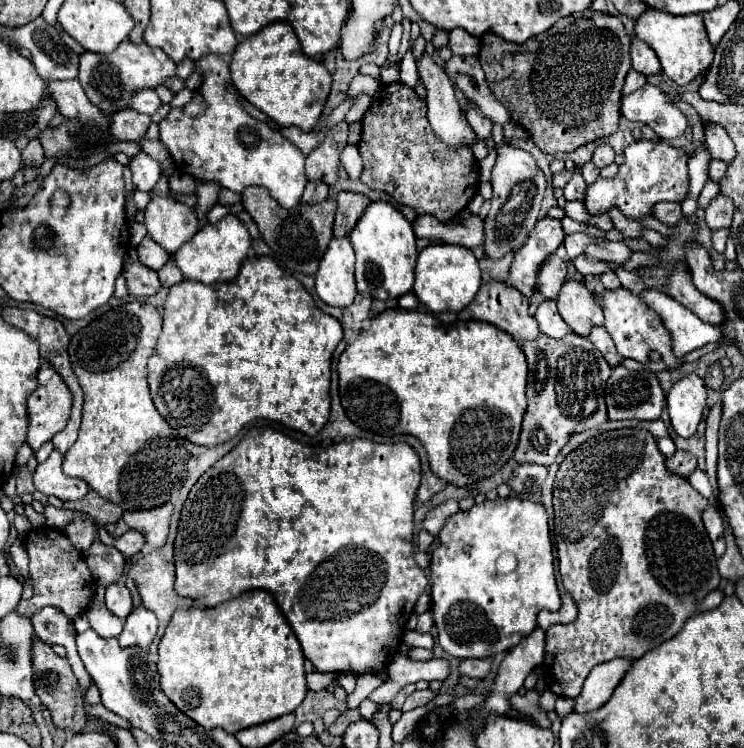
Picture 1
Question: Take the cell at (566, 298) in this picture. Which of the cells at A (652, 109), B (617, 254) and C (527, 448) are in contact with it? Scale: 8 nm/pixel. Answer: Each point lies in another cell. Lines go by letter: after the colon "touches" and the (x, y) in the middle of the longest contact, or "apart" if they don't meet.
A: apart
B: apart
C: touches (579, 335)

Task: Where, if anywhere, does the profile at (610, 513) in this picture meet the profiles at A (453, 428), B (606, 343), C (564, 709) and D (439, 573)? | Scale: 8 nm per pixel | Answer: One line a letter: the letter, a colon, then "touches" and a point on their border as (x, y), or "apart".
A: apart
B: apart
C: touches (566, 697)
D: touches (553, 546)

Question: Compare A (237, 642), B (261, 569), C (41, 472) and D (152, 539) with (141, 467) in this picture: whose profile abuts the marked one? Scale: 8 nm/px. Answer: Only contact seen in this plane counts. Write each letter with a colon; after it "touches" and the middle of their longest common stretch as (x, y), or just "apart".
A: apart
B: touches (213, 464)
C: touches (73, 476)
D: touches (147, 509)

